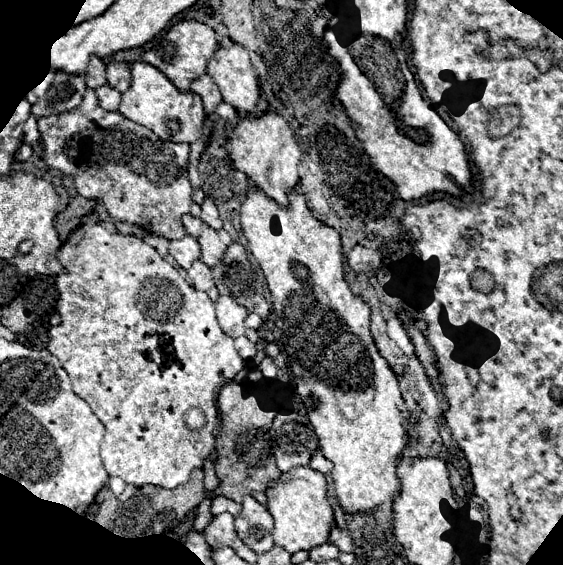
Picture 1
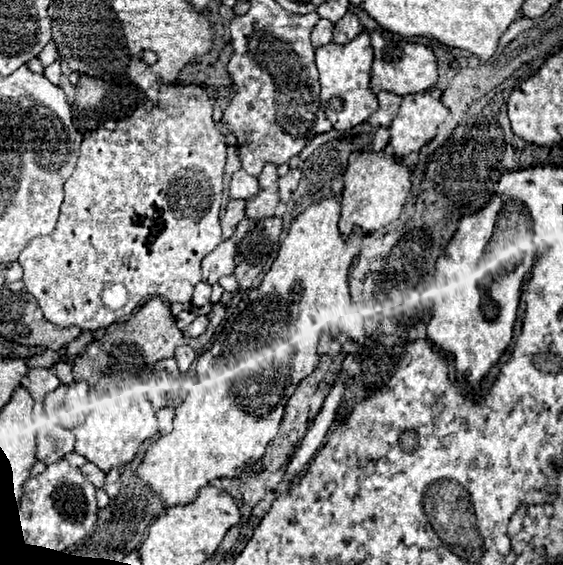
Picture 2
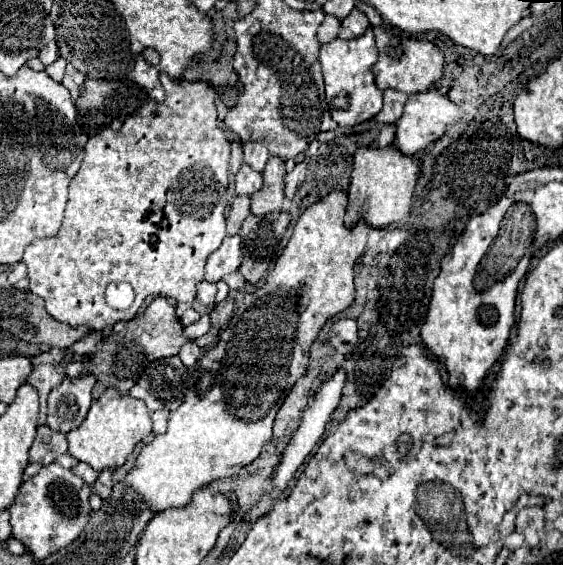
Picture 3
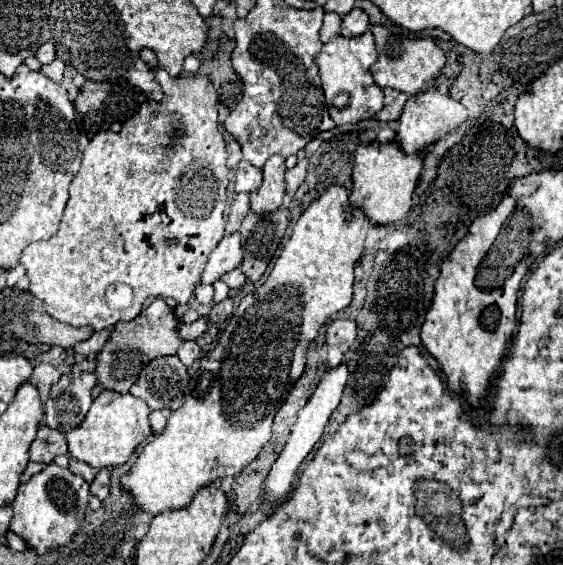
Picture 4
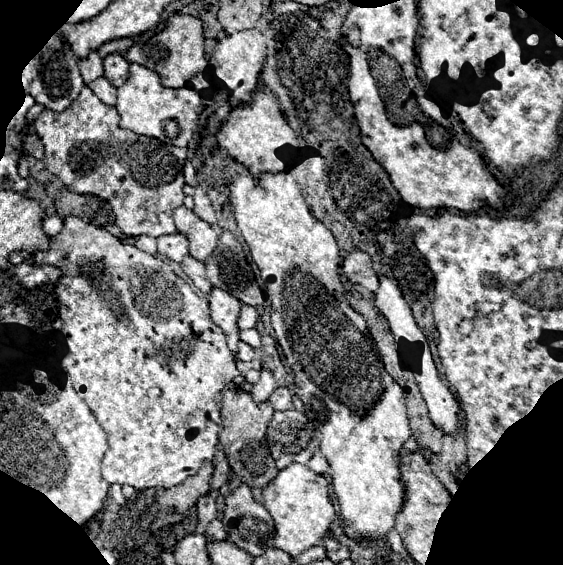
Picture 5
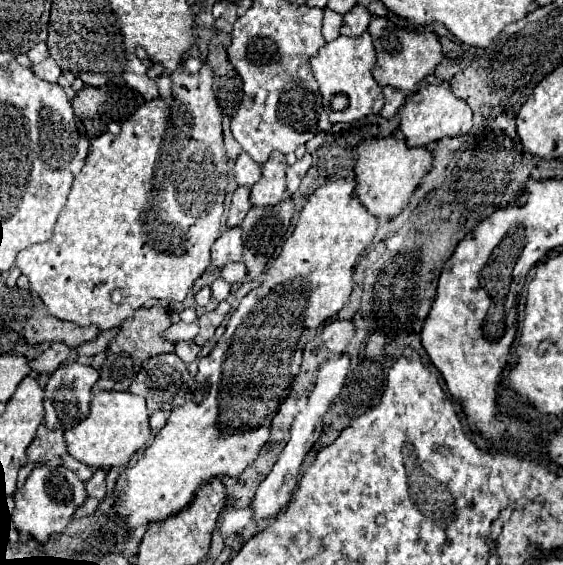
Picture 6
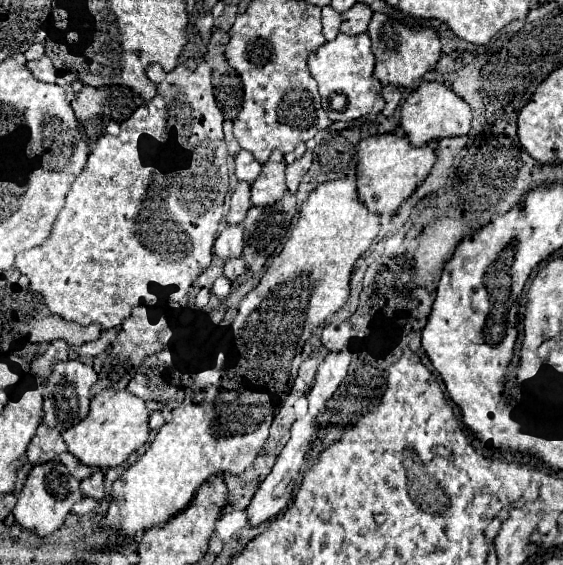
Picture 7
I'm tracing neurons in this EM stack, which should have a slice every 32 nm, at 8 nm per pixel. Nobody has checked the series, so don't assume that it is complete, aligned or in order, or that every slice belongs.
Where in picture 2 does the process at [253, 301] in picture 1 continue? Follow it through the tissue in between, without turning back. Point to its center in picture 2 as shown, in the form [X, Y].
[254, 241]

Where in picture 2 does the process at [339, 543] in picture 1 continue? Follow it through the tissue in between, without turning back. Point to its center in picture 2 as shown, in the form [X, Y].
[114, 483]

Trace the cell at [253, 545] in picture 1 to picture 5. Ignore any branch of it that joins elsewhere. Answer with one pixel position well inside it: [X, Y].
[250, 525]

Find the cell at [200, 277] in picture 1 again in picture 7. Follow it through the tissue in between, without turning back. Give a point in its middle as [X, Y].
[240, 204]

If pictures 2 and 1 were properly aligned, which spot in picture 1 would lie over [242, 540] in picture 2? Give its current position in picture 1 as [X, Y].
[463, 474]

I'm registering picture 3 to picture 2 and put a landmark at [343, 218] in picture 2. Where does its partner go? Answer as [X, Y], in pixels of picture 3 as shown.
[349, 216]

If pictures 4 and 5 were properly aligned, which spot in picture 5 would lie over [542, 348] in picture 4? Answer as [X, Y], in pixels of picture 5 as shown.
[489, 112]

